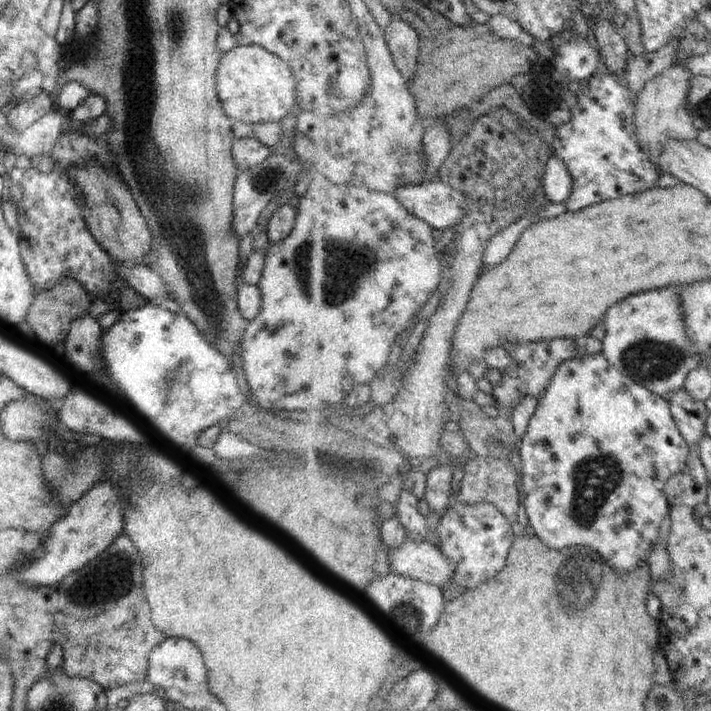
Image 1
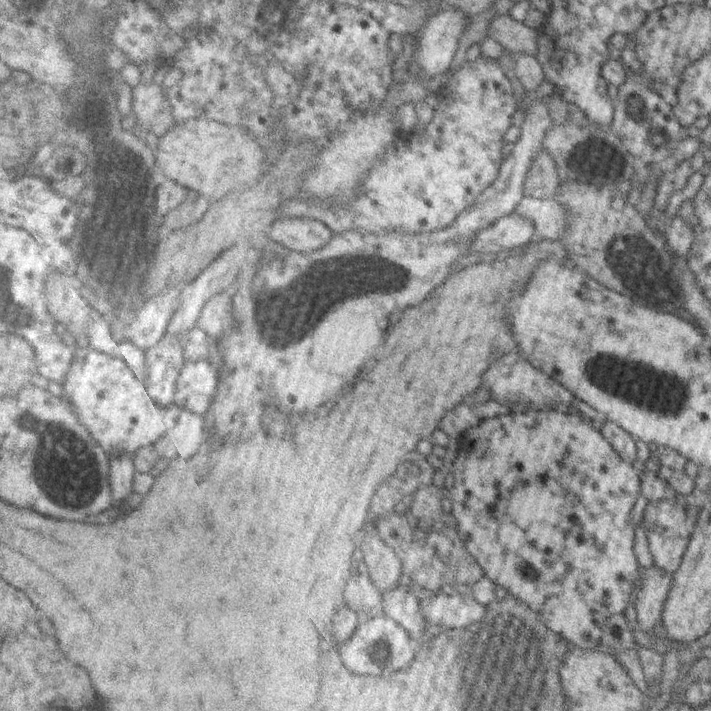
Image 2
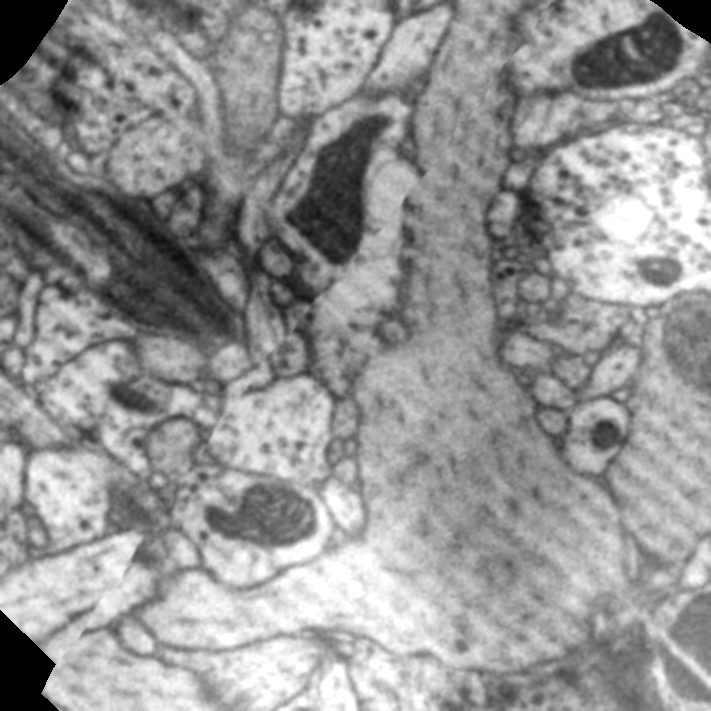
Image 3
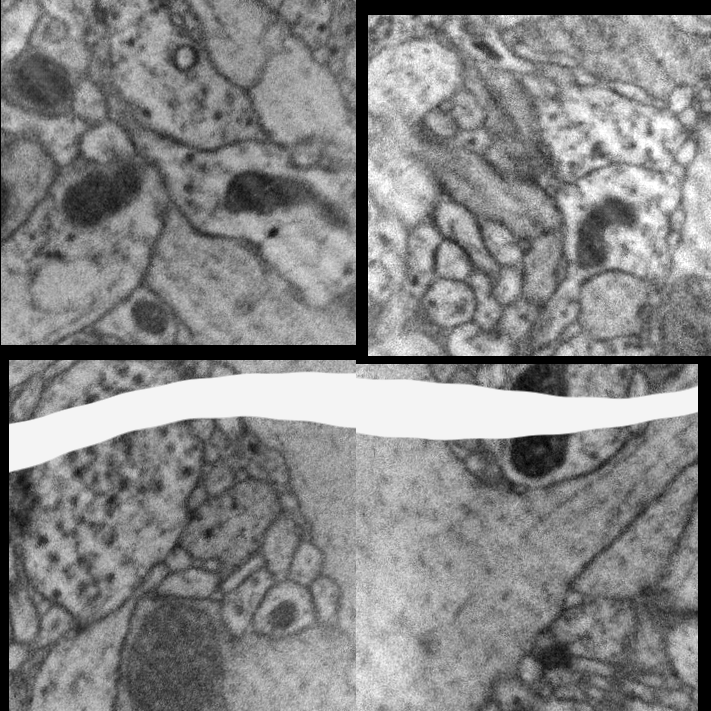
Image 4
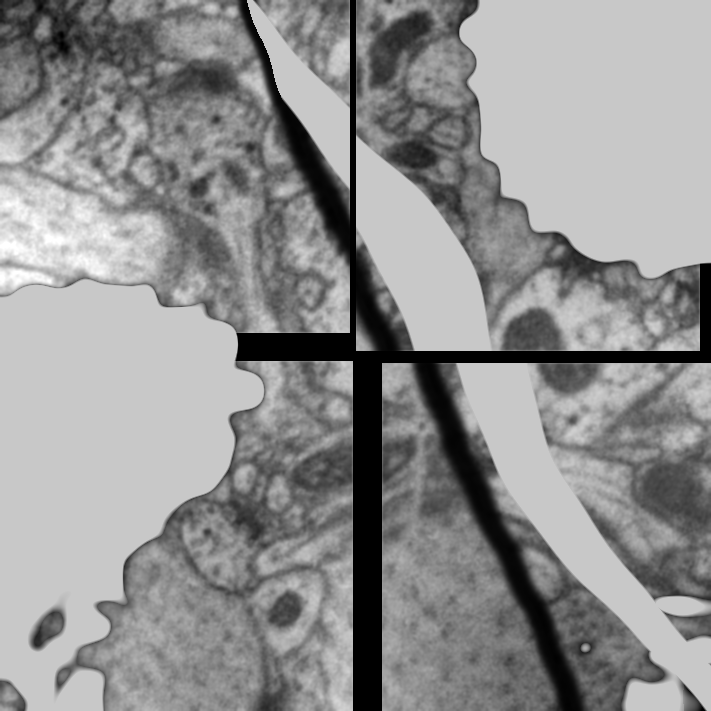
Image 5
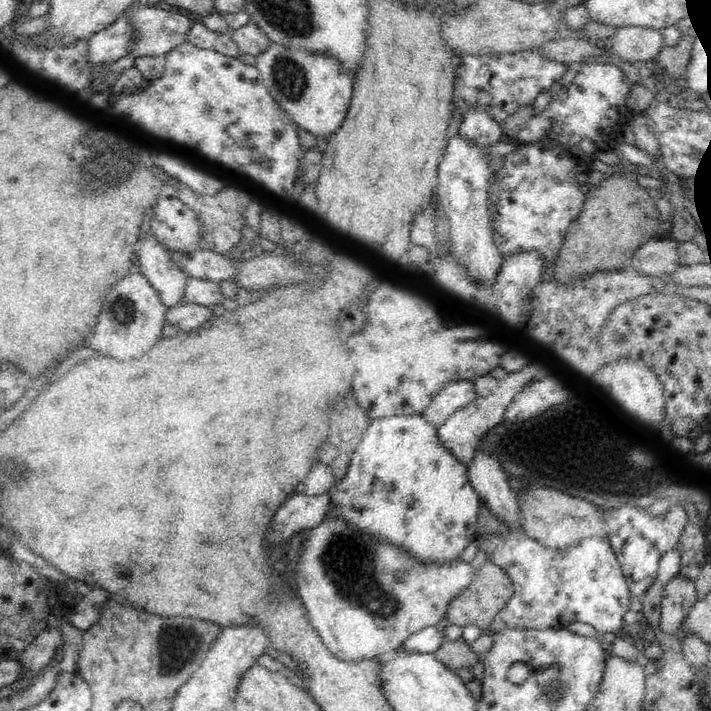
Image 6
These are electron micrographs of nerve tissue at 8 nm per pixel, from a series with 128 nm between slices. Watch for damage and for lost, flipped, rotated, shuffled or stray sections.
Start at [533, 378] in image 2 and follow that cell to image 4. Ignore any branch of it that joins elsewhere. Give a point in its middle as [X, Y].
[144, 320]

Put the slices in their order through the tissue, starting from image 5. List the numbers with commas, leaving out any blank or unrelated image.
5, 1, 6, 3, 2, 4

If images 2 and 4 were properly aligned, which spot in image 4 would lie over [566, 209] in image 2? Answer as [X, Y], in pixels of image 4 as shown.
[59, 130]

